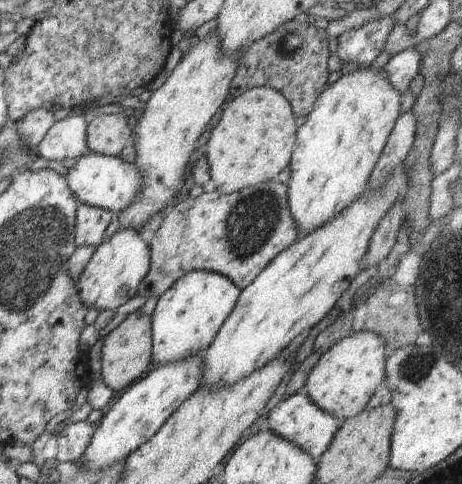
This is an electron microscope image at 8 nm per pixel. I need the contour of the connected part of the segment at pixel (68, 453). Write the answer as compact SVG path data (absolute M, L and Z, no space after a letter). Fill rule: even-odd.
M88 421L63 426L56 433L58 443L57 460L59 462L76 463L86 452L93 434L94 425Z

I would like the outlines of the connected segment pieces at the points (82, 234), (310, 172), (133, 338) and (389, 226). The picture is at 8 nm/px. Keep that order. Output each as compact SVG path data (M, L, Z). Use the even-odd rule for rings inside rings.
M78 203L74 236L76 246L97 247L104 238L108 224L112 222L112 212L104 208Z
M360 67L326 85L316 98L314 110L297 128L296 144L288 164L291 172L286 185L288 208L300 236L308 236L328 224L362 196L400 116L400 97L382 69Z
M140 312L129 313L118 327L104 338L102 346L101 367L102 381L117 395L121 394L131 384L134 384L148 370L152 361L153 334L151 317Z
M403 198L396 200L396 204L386 212L386 216L378 222L372 238L370 238L368 258L364 262L364 267L378 266L384 260L396 243L398 231L402 223L405 223L405 214L402 210Z

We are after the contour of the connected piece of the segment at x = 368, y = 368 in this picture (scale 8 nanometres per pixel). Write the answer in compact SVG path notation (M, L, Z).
M368 331L353 332L323 353L308 375L304 392L312 402L338 422L354 418L370 402L385 378L386 338Z

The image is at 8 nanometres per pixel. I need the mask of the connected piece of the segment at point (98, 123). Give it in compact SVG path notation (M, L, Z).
M128 112L102 114L87 125L87 145L101 155L118 157L134 136L128 124Z

